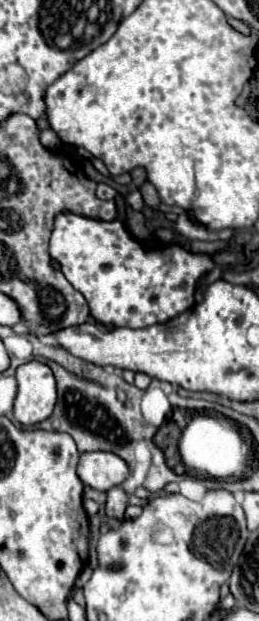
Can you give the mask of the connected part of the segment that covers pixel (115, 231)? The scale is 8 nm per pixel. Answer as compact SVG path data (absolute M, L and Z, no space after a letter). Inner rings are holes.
M58 213L54 217L50 257L60 265L60 271L70 281L70 285L84 295L90 307L90 315L100 325L112 327L148 327L154 323L164 323L192 309L198 279L214 269L214 263L208 255L190 253L180 245L166 247L162 243L156 243L154 247L144 247L126 231L122 221L100 221L76 213Z

